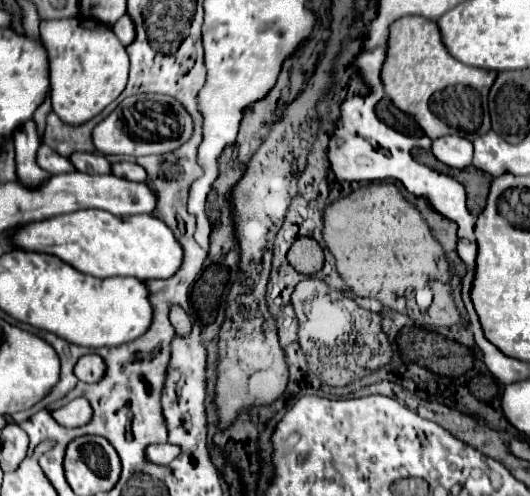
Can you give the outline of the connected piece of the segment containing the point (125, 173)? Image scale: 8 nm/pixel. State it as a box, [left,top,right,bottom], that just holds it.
[112,161,146,181]

